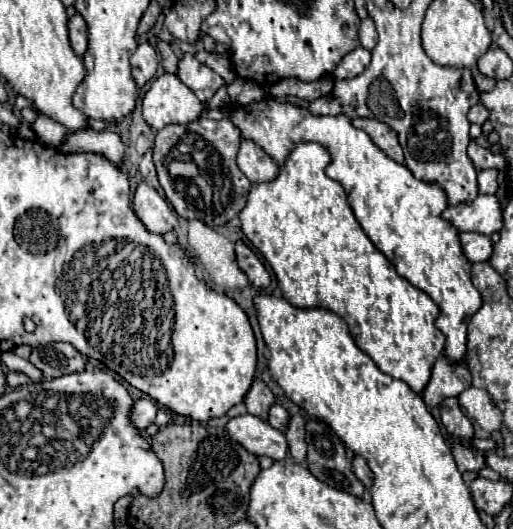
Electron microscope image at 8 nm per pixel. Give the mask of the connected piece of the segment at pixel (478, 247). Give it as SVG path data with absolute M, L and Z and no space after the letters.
M461 232L459 242L461 242L463 254L469 262L485 262L485 260L489 260L489 256L493 252L491 240L477 232Z

